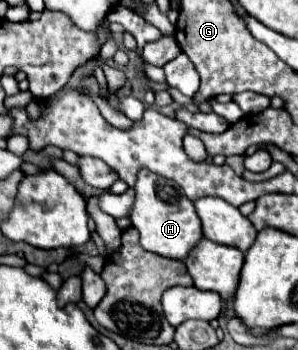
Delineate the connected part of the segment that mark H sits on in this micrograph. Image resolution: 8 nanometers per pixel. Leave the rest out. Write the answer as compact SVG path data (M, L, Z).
M148 169L138 171L138 179L134 185L134 205L130 209L132 227L140 233L140 245L156 255L164 255L170 259L184 259L186 253L202 239L200 217L194 209L194 203L182 193L174 181L160 177Z

